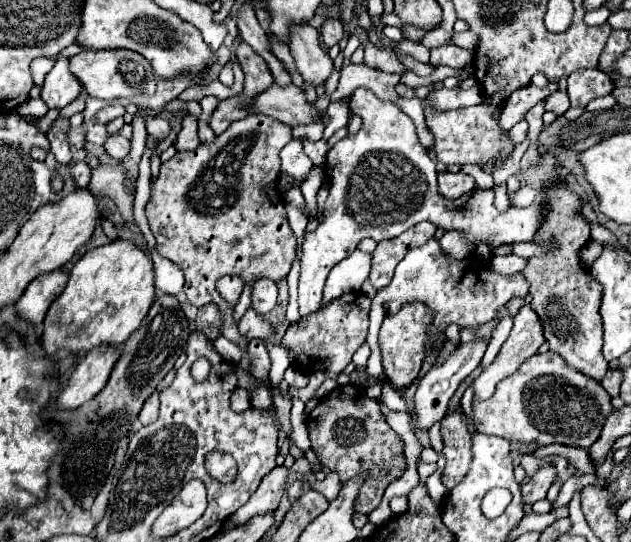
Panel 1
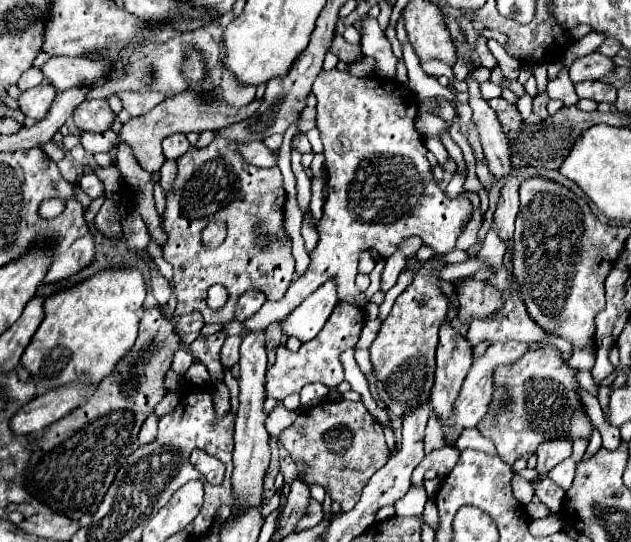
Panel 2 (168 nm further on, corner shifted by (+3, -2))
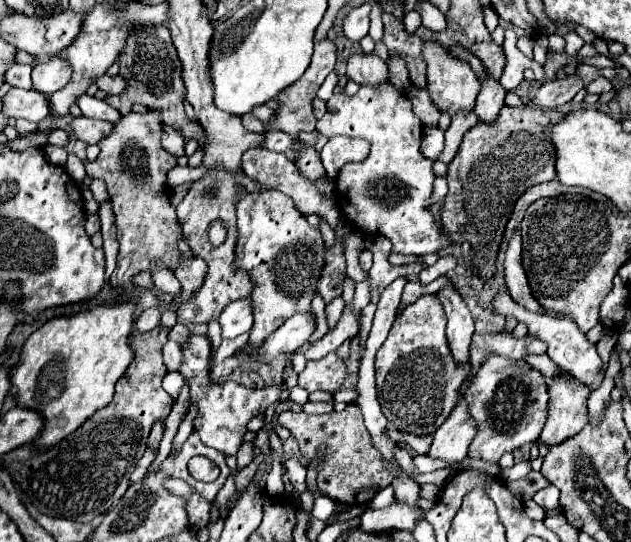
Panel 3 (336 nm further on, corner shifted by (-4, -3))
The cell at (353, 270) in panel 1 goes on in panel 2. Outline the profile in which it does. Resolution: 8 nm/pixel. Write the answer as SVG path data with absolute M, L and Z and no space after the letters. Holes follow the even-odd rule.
M330 278L316 292L312 292L298 308L294 308L294 312L282 324L284 334L296 336L300 342L312 340L322 330L336 304L338 288L336 282Z

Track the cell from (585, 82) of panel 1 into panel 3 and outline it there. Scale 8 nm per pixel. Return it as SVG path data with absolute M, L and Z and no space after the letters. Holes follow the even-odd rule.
M597 77L595 81L591 81L589 85L587 85L587 91L589 93L607 93L607 91L611 91L613 89L613 85L611 85L611 81L609 79L605 79L605 77Z

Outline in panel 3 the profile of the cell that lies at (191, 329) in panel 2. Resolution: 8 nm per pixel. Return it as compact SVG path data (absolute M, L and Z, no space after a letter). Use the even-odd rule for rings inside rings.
M177 323L177 325L169 331L169 339L171 339L171 341L177 341L179 345L183 345L189 335L191 335L191 333L189 333L189 329L187 329L183 323Z

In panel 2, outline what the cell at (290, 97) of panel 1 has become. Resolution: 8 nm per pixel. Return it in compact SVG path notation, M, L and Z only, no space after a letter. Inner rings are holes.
M186 90L184 94L178 94L176 98L168 98L164 102L160 102L156 108L152 108L148 114L138 116L138 118L130 118L120 134L118 134L118 142L124 140L126 144L130 144L134 156L138 158L140 166L148 172L156 172L160 170L162 162L164 162L164 154L162 154L162 146L160 142L176 132L204 132L204 130L220 130L228 124L246 120L248 116L254 114L254 110L260 108L260 104L264 102L264 98L256 98L246 106L234 108L232 104L228 104L220 92L196 92L196 90Z

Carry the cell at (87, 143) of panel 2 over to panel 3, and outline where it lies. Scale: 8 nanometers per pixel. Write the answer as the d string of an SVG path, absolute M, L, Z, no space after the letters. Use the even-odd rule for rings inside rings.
M75 117L71 121L71 131L75 133L77 139L85 141L87 145L95 145L99 143L105 135L109 135L113 129L111 123L107 121L97 121L97 119L89 119L89 117Z

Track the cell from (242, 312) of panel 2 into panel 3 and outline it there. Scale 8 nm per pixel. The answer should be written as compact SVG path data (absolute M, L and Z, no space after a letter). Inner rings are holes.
M239 299L227 305L223 313L219 315L219 325L221 325L221 335L225 339L235 339L241 333L249 333L253 325L253 315L251 315L251 305L247 299Z

